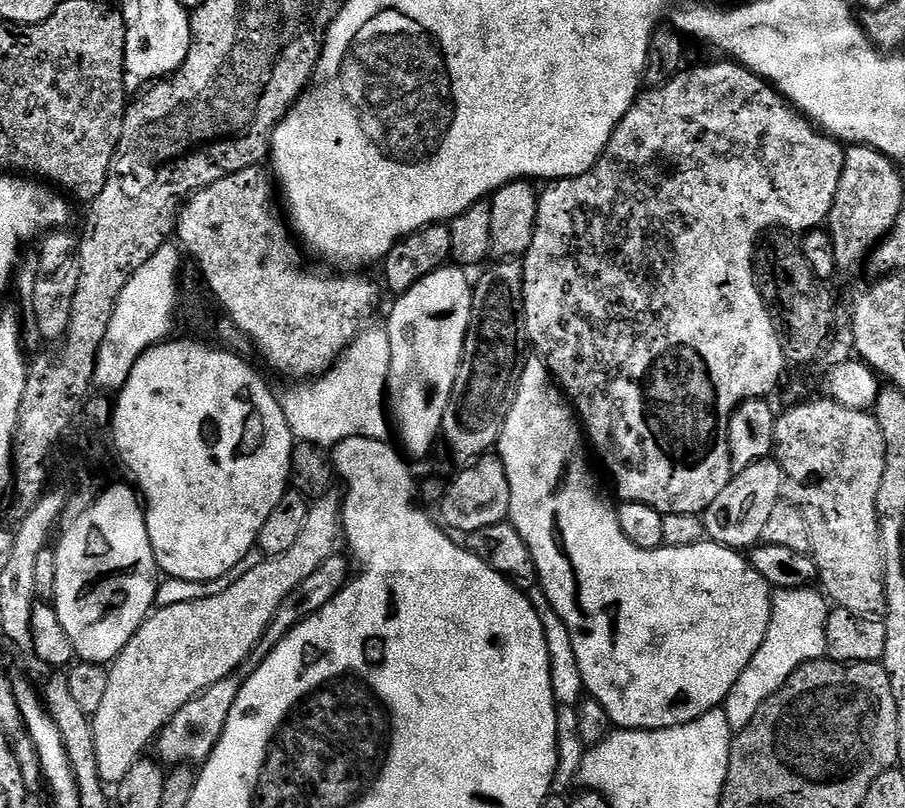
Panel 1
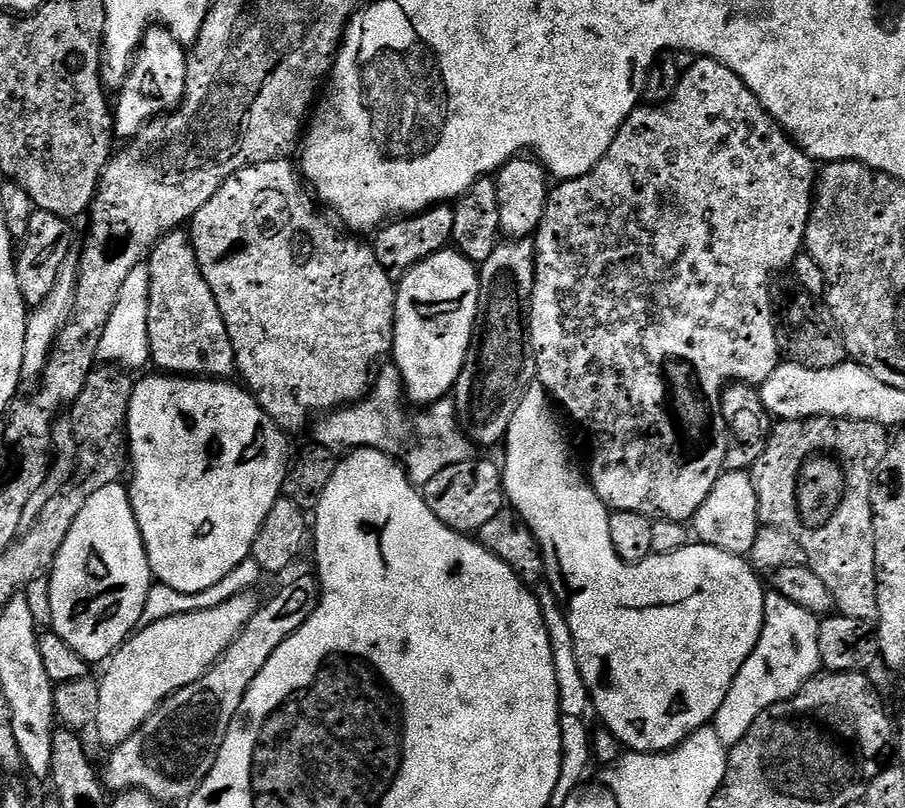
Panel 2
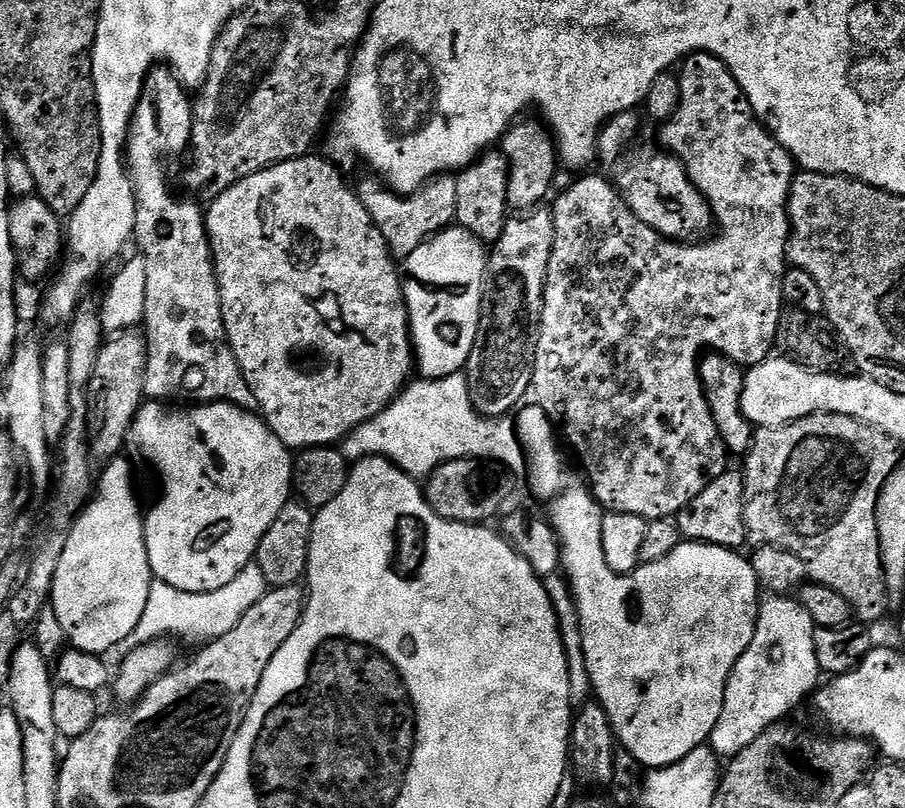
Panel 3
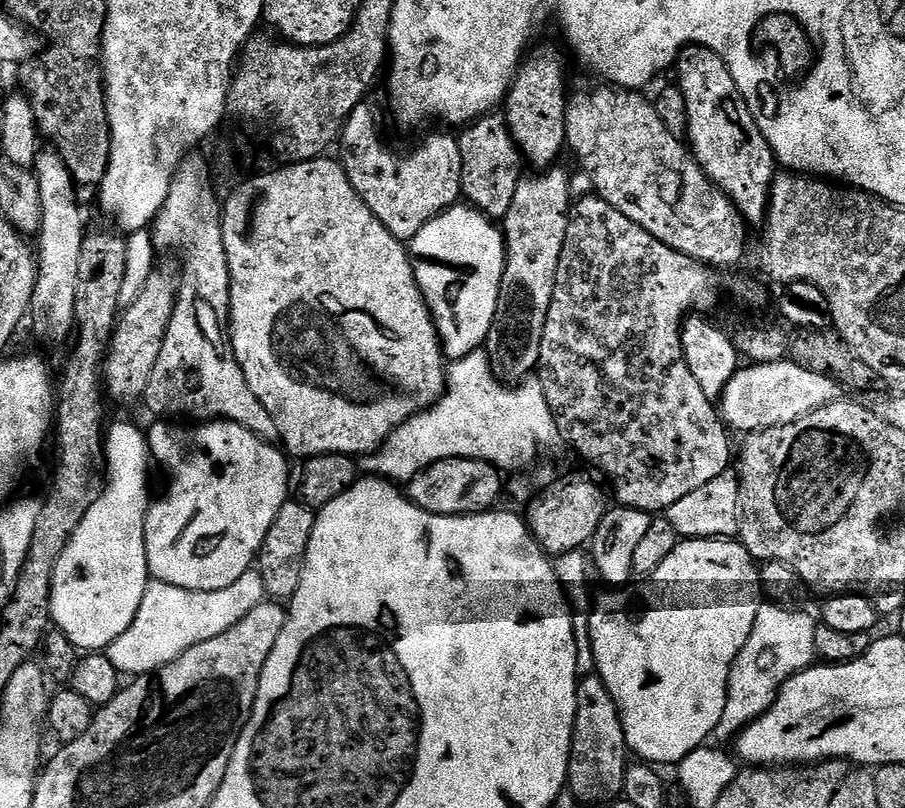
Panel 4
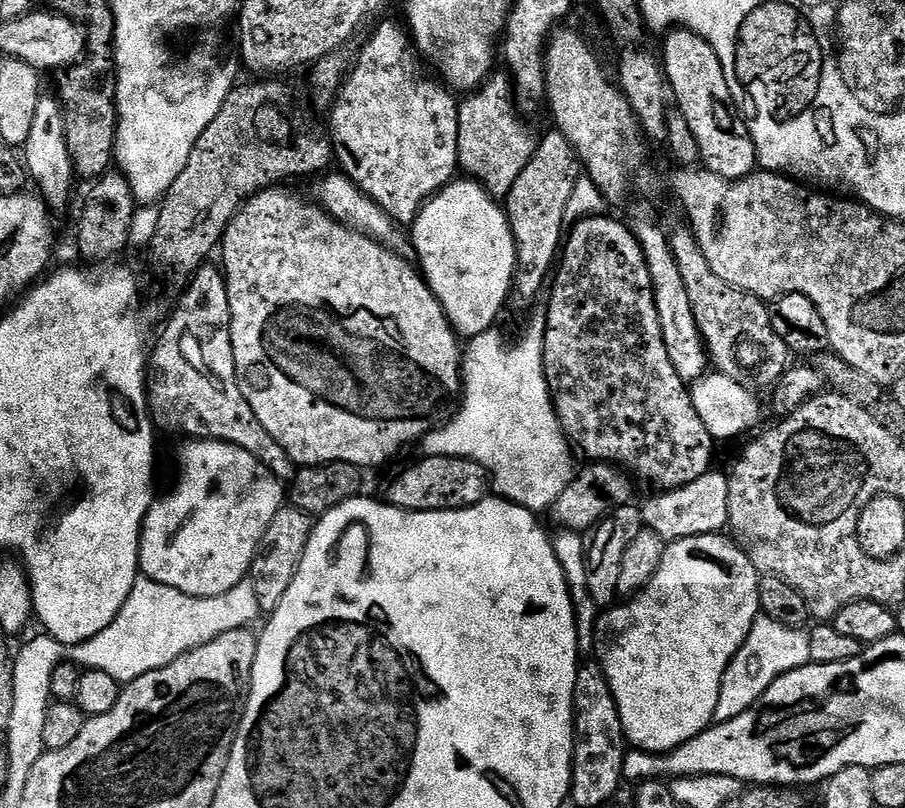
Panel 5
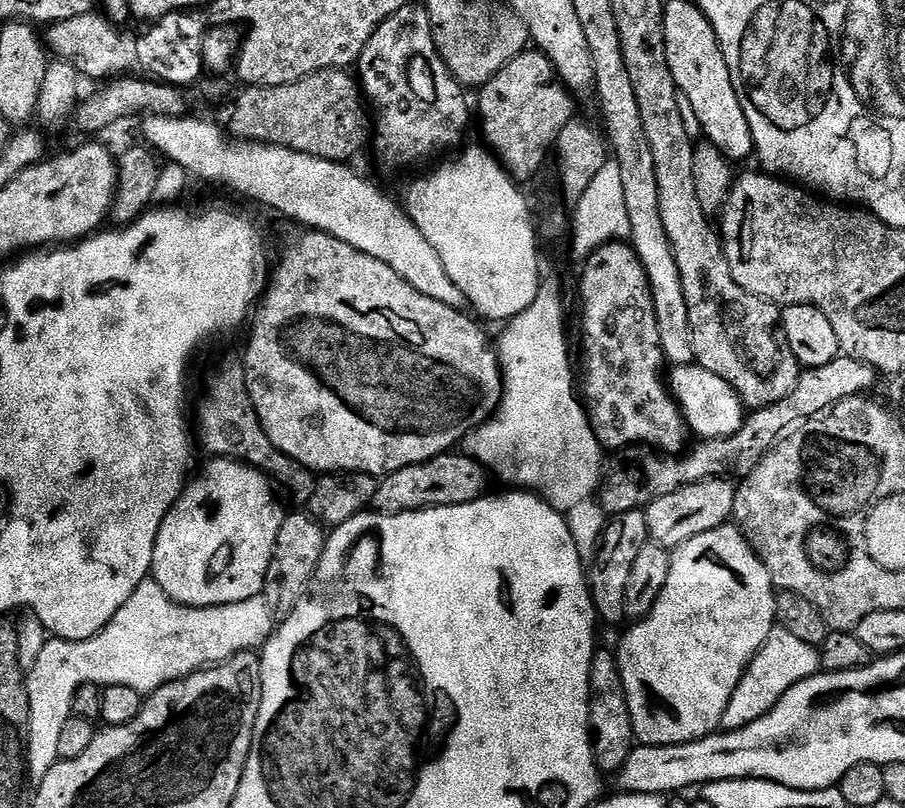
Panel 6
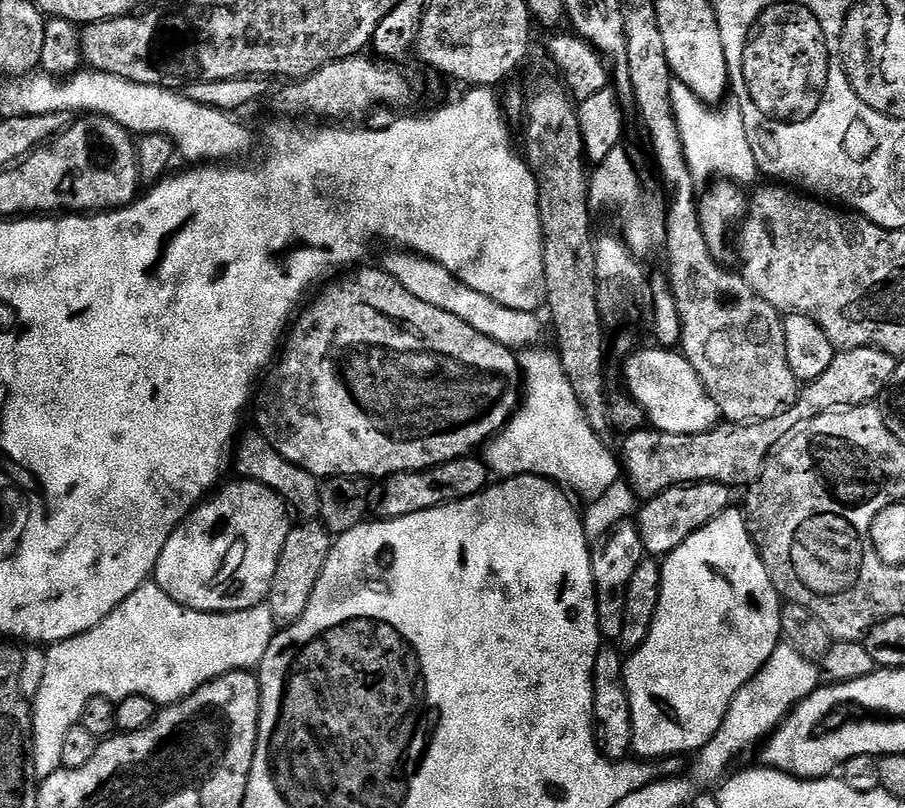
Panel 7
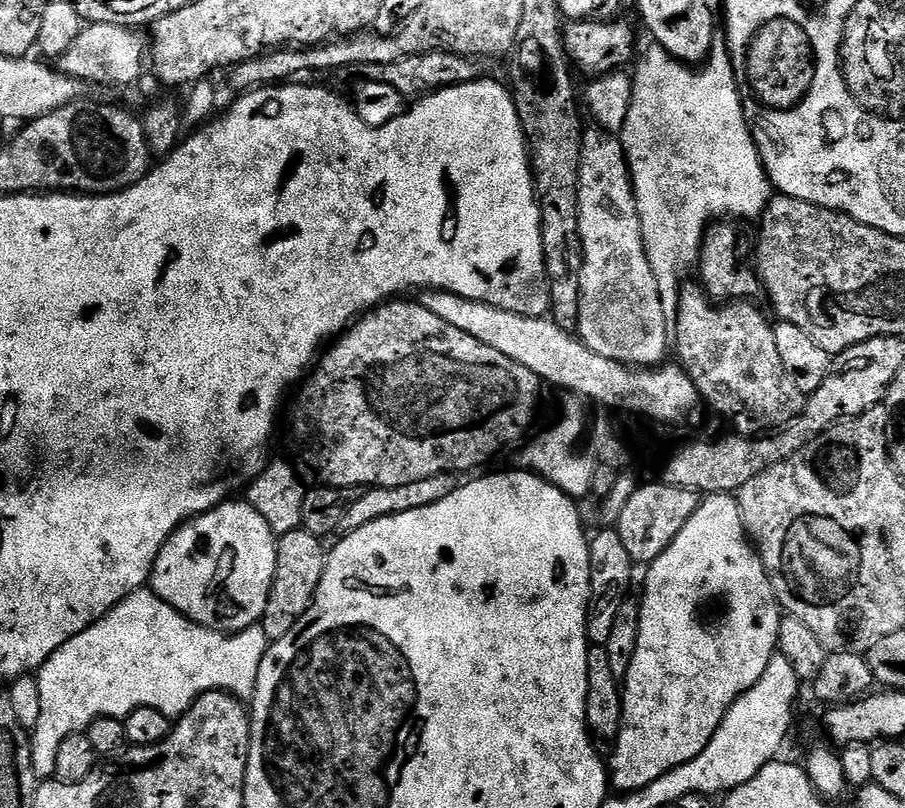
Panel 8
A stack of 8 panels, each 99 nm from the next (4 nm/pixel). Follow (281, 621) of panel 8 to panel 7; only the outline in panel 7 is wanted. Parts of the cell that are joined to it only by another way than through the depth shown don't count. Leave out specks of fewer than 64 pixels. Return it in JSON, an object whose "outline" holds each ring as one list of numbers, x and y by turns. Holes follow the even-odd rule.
{"outline":[[319,522,300,524,297,528,296,525,289,527,288,537,282,546,266,601,268,609,274,614,277,625,287,626,293,624,298,618,302,618,310,602,310,594,314,594,314,586,326,566,326,558,330,554,333,543,333,537,328,529]]}

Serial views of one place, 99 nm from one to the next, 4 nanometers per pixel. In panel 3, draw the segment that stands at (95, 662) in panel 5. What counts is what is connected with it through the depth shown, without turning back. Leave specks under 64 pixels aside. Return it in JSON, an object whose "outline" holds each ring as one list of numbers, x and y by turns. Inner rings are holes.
{"outline":[[254,562,246,565,238,574,238,578,234,578,234,582,226,582,222,590,213,592,187,592,178,590,161,580,153,579,150,598,146,598,146,610,142,610,142,618,138,618,138,626,134,626,132,633,124,639,123,647,131,650,155,640,173,638,172,636,177,636,180,640,200,640,199,642,217,640,222,638,222,634,230,634,230,630,234,630,234,626,242,622,242,614,246,614,246,610,250,610,250,606,254,606,254,602,262,599,269,590,270,586,266,578,262,578,262,570]]}

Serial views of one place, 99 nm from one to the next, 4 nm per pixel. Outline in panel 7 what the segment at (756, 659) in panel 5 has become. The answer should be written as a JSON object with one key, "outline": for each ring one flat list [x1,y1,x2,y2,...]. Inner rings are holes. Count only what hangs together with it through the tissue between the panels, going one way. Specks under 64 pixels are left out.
{"outline":[[781,642,777,644,776,649,770,654,767,662,756,671,756,677,750,682,746,682,746,686,742,686,742,690,738,690,738,694,732,700,732,705,728,707,728,713,722,722,722,726,718,726,718,734,714,734,714,738,710,738,710,742,706,742,706,746,700,749,698,755,695,757,695,760,697,760,696,769,692,772,693,778,698,783,704,784,700,786,712,786,708,784,714,783,731,766,732,759,735,756,742,755,747,748,754,747,756,743,759,745,761,741,771,736,774,729,783,722,785,716,796,705,801,704,815,688,821,687,821,684,822,673,813,661,802,658,802,654,798,654,798,650,794,650,786,643]]}

